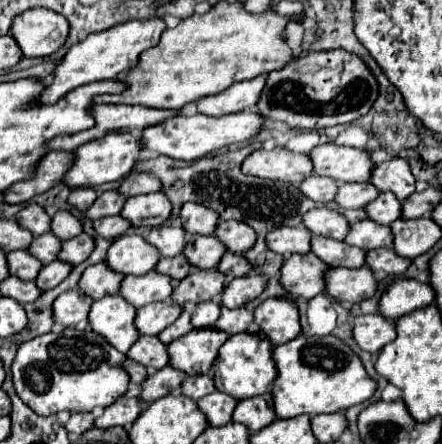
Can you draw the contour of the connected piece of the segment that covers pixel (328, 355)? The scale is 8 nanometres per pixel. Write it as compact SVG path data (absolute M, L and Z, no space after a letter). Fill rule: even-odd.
M299 335L299 337L295 337L293 341L287 341L287 343L283 343L283 345L277 345L275 349L273 349L273 363L275 363L275 369L277 369L277 377L275 377L275 381L273 381L273 387L271 387L271 395L273 395L273 409L275 409L275 413L277 413L277 417L281 417L281 419L289 419L289 417L297 417L297 415L301 415L301 413L307 413L307 415L319 415L319 413L337 413L337 411L345 411L345 409L349 409L351 405L357 405L357 403L363 403L363 401L367 401L373 393L375 393L375 389L377 389L377 383L373 381L373 379L369 379L369 375L365 373L365 369L363 369L363 363L359 361L359 357L343 343L343 341L339 341L337 337L333 337L333 335L327 335L327 337L311 337L311 339L307 339L307 337L303 337L303 335ZM313 407L345 407L345 409L317 409L317 411L313 411Z

